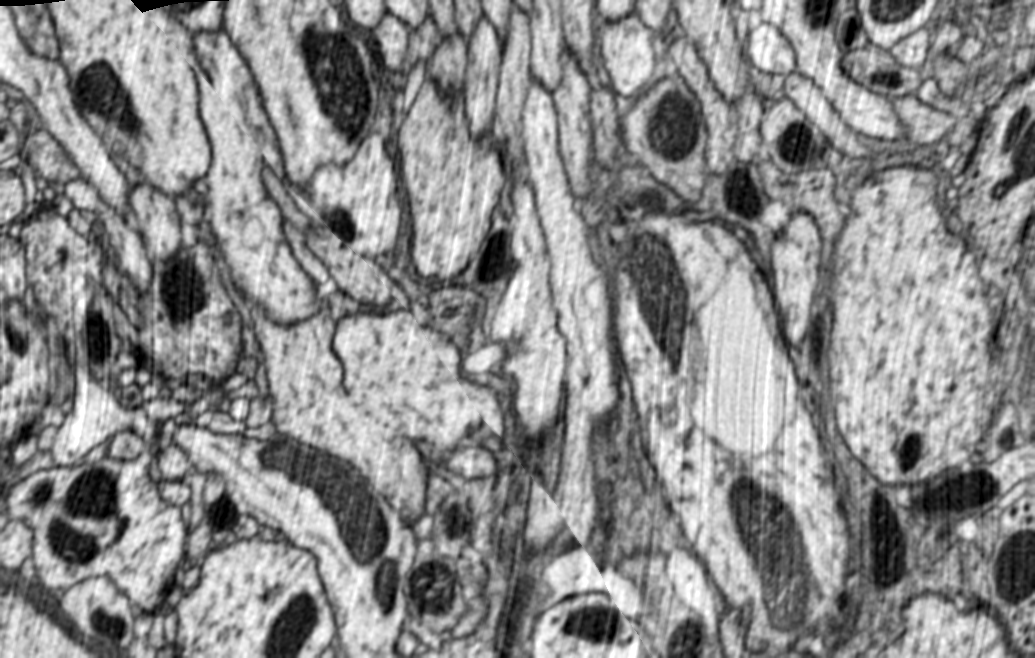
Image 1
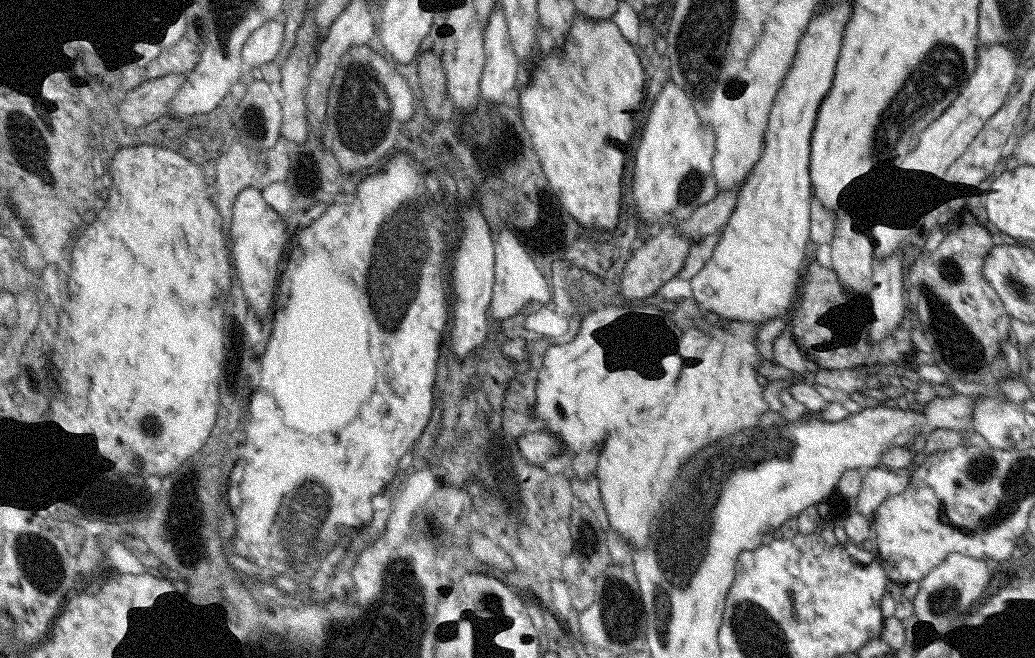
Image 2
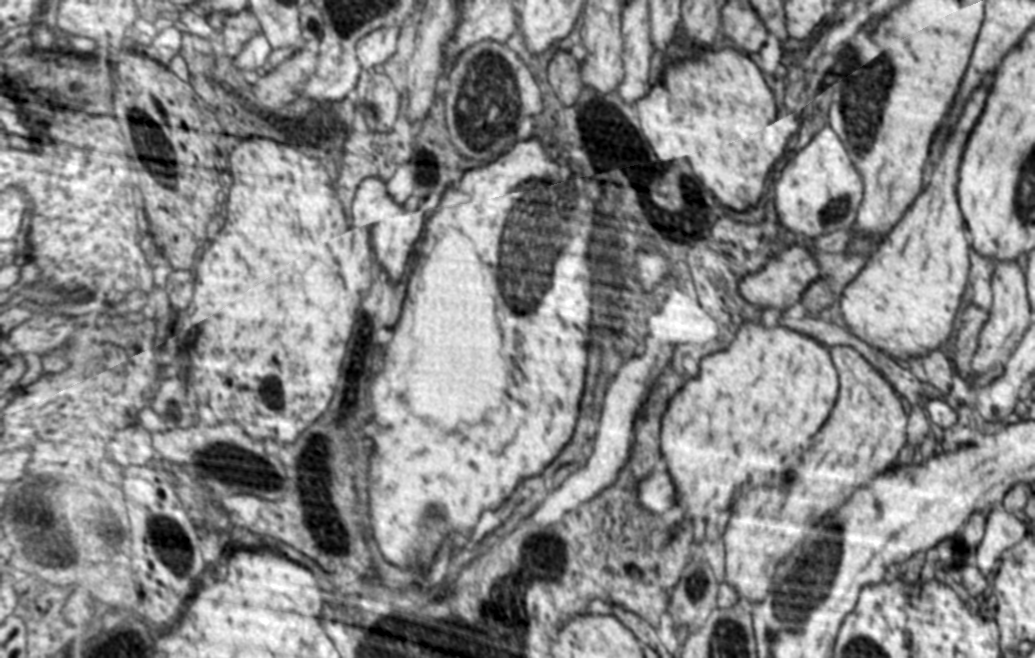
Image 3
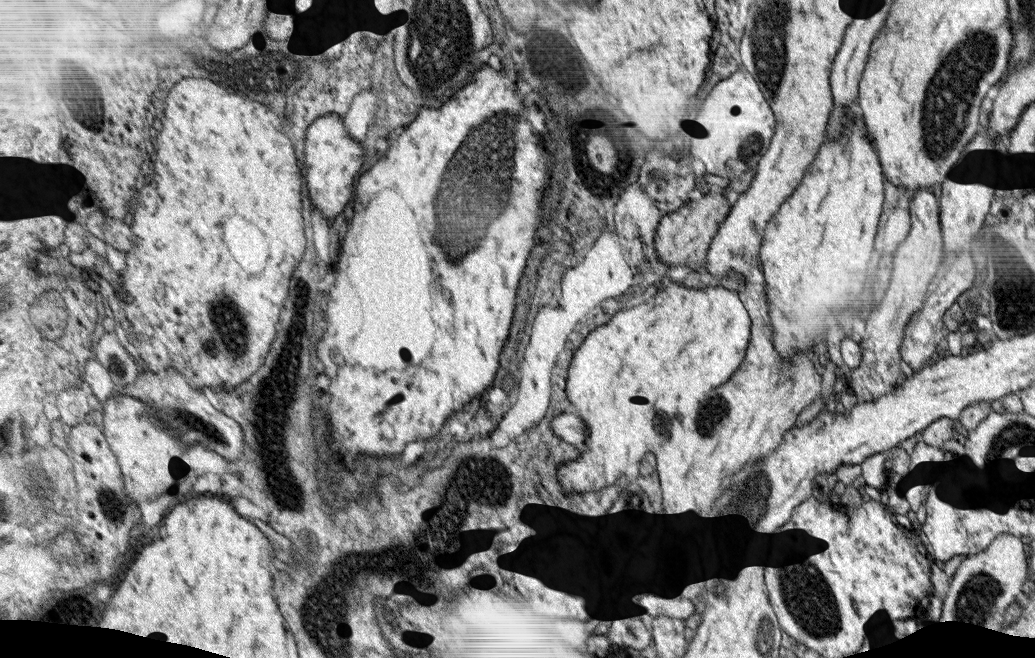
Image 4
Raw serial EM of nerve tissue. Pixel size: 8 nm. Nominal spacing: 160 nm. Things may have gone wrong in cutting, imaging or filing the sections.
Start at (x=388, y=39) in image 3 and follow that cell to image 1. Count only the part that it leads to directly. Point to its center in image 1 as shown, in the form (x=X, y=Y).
(x=768, y=52)

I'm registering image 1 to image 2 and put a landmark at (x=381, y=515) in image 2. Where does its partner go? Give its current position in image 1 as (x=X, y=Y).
(x=694, y=570)

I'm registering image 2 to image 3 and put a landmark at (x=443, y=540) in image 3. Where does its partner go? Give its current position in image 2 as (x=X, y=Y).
(x=333, y=532)

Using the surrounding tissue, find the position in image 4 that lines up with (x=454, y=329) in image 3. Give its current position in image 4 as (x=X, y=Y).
(x=375, y=284)

